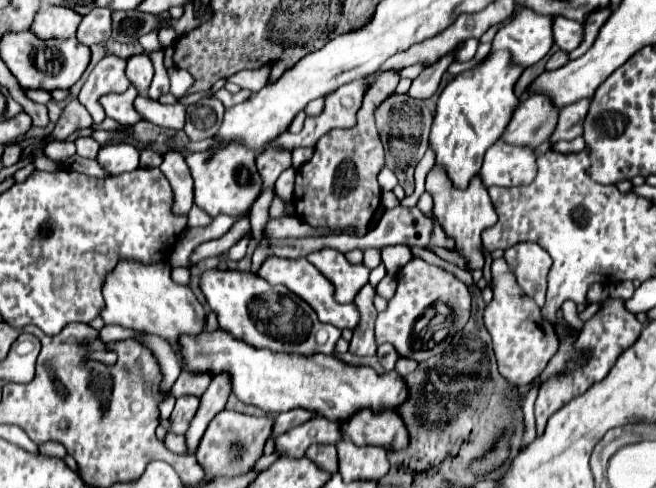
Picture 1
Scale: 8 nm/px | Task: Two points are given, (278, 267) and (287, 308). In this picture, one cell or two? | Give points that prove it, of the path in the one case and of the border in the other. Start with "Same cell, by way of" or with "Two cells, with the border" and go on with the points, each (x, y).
Two cells, with the border (258, 274), (263, 280), (269, 281), (270, 285), (287, 287), (292, 293), (301, 297), (307, 304), (310, 304), (315, 312)

